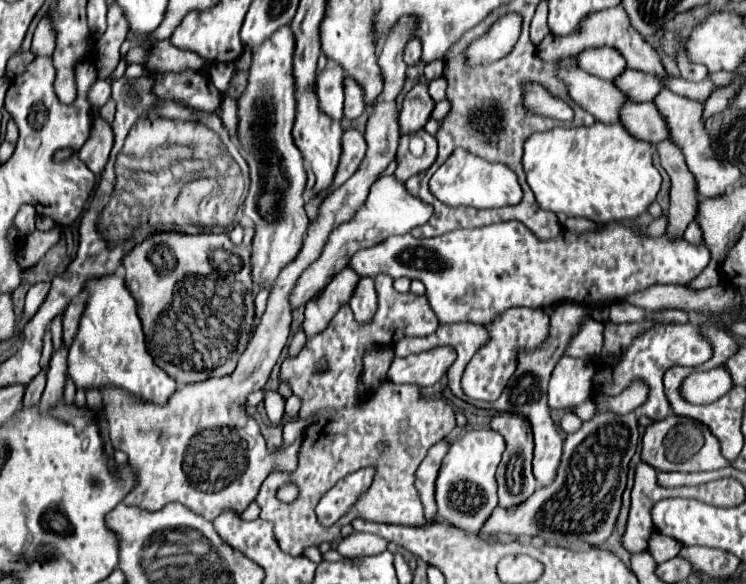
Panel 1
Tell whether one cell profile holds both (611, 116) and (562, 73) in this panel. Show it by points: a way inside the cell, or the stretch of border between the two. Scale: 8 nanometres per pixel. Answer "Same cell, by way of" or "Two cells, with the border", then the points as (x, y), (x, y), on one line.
Same cell, by way of (585, 96)

